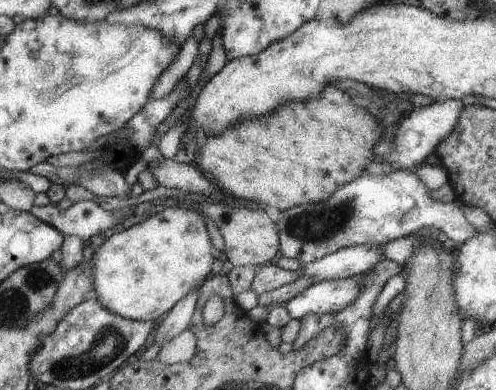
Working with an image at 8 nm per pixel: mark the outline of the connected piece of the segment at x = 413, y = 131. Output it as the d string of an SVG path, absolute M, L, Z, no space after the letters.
M447 99L415 109L408 118L401 120L397 136L391 143L391 152L384 156L384 163L396 169L411 169L423 165L423 161L438 147L438 144L452 133L463 106L460 99Z

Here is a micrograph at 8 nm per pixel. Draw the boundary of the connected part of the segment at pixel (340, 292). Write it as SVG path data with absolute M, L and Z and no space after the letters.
M356 277L312 284L284 304L288 315L291 319L300 320L305 315L338 313L351 304L359 294Z

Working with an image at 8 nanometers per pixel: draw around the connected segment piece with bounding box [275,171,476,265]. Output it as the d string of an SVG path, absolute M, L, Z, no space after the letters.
M414 172L358 176L341 185L328 199L282 211L275 224L279 250L284 257L296 258L304 265L343 247L386 245L422 228L437 229L444 238L462 243L476 234L458 200L442 203L432 198L431 192Z

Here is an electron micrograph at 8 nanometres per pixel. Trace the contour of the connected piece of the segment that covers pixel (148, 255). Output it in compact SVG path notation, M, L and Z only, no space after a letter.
M159 206L151 208L146 216L139 219L132 228L122 230L122 232L118 232L118 234L110 236L110 238L94 252L91 262L93 263L93 290L96 292L97 300L100 305L103 305L104 309L107 309L115 316L134 321L155 321L163 314L167 314L185 295L188 295L188 292L191 292L195 287L200 287L206 280L206 276L211 272L212 263L215 259L210 252L212 247L211 235L205 228L204 218L194 210L184 210L184 208L180 207L165 208Z

